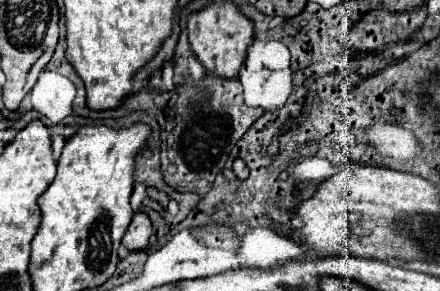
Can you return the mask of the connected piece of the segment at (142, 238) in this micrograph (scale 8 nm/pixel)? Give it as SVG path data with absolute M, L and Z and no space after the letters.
M136 212L122 242L128 246L128 250L144 250L148 246L152 234L152 222L146 212Z

